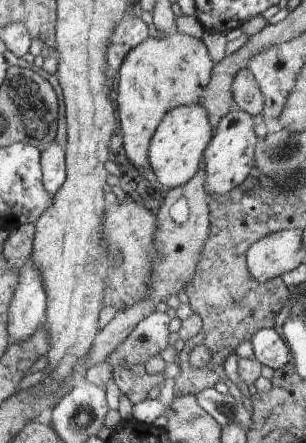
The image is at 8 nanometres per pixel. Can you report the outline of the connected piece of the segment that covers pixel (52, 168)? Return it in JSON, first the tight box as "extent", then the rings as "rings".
{"extent":[41,140,66,195],"rings":[[[55,140],[41,149],[41,166],[44,168],[44,184],[50,195],[60,189],[66,179],[65,147]]]}

